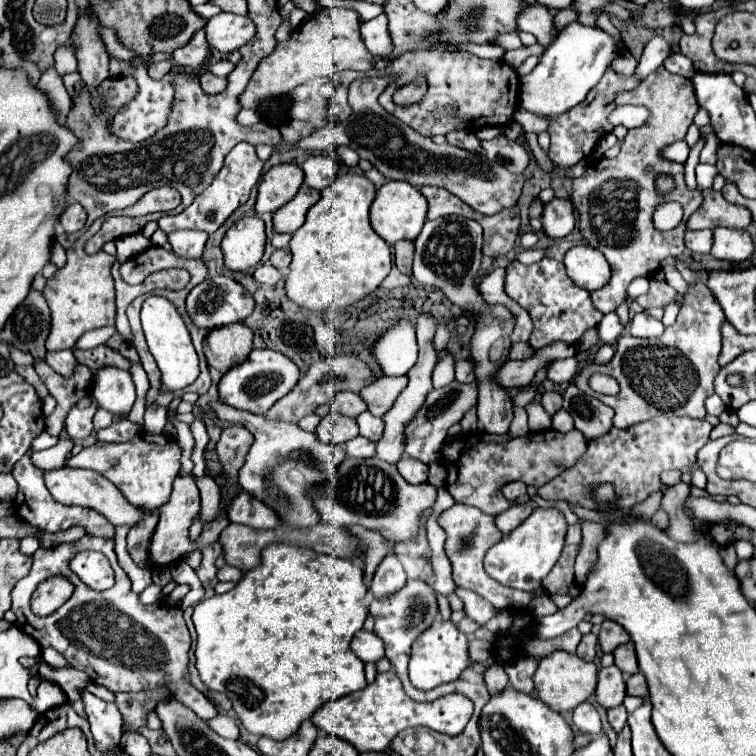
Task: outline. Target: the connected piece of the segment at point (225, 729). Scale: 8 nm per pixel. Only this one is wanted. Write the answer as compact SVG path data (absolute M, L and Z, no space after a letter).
M219 714L219 716L211 718L211 720L209 720L209 726L211 726L219 736L223 736L223 738L233 738L233 740L239 738L237 722L235 722L235 718L231 718L231 716L227 716L227 714Z

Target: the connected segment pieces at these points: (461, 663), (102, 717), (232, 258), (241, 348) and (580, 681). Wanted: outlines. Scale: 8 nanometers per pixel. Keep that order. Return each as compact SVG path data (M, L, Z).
M435 620L431 628L423 630L415 644L411 646L411 655L408 665L409 678L411 684L419 690L431 690L439 684L453 682L459 678L459 674L471 664L469 654L467 654L467 636L457 630L457 626L449 620Z
M85 688L81 690L81 700L85 704L87 720L91 724L91 732L99 750L119 748L121 740L121 712L115 702L105 702L95 694L89 694Z
M259 216L241 218L223 236L221 250L225 266L229 270L247 272L263 258L265 240L265 222Z
M245 322L213 328L203 342L203 352L209 366L219 372L227 372L231 366L241 364L251 350L253 330Z
M555 650L549 656L545 656L539 662L539 668L533 676L537 696L555 712L567 712L577 708L581 702L585 702L593 692L597 684L597 666L593 662L581 660L577 654Z

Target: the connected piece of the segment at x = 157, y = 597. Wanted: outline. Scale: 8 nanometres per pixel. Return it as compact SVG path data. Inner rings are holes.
M155 584L147 586L147 588L139 594L139 598L141 598L141 602L143 602L143 604L155 604L155 602L161 602L161 600L163 600L161 586L155 586Z

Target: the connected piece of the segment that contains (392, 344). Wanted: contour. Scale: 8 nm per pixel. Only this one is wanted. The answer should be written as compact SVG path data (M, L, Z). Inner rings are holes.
M401 320L377 340L375 358L387 376L407 374L417 362L417 340L411 322Z

